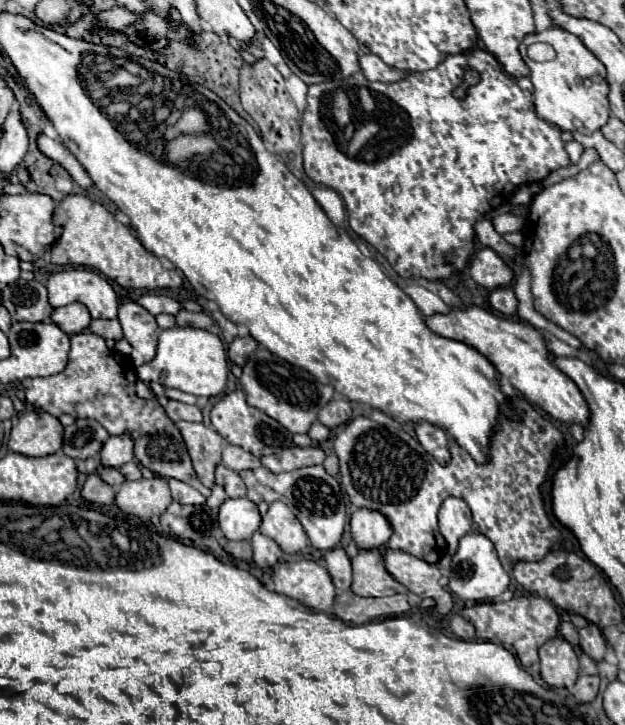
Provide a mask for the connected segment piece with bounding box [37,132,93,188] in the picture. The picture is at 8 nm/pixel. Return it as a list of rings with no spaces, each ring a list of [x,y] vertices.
[[[41,132],[41,134],[37,136],[37,148],[39,148],[47,158],[59,162],[59,164],[73,176],[73,180],[75,180],[81,188],[93,186],[93,182],[89,180],[89,176],[87,176],[87,172],[83,170],[83,166],[81,166],[59,142],[55,142],[53,138],[49,138],[45,132]]]

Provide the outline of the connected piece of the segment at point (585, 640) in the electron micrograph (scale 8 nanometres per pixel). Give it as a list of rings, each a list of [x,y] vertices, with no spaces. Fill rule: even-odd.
[[[591,624],[587,628],[581,628],[579,630],[579,642],[581,642],[581,648],[593,658],[593,660],[603,660],[605,658],[605,652],[607,652],[607,642],[601,634],[601,630]]]

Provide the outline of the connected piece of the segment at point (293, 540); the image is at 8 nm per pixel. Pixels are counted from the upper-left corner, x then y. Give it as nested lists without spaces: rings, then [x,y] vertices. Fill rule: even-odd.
[[[273,502],[269,506],[259,530],[261,534],[273,538],[283,552],[301,552],[309,544],[303,526],[283,502]]]

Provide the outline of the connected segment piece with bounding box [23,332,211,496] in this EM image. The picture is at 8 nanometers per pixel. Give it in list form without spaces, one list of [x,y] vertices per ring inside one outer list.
[[[79,332],[71,336],[67,368],[61,374],[47,378],[25,378],[23,388],[27,394],[27,402],[31,402],[31,406],[37,410],[49,412],[51,416],[71,414],[73,418],[93,418],[111,436],[131,432],[131,440],[135,444],[135,458],[141,466],[153,470],[161,478],[177,478],[181,482],[187,482],[195,490],[203,492],[203,496],[209,496],[211,490],[205,488],[195,476],[179,428],[167,416],[165,408],[157,402],[157,398],[143,400],[135,394],[135,382],[137,372],[127,356],[109,350],[103,336],[93,332]]]

